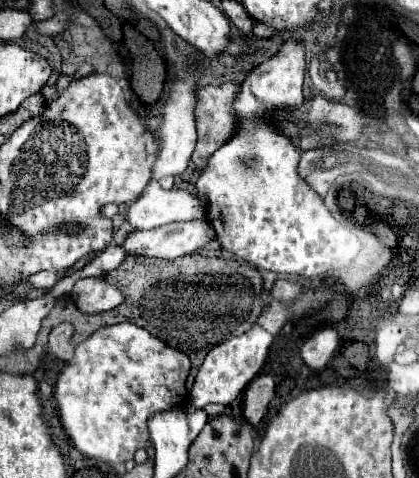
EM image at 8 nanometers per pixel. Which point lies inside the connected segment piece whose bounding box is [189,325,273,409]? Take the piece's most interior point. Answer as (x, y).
(228, 368)

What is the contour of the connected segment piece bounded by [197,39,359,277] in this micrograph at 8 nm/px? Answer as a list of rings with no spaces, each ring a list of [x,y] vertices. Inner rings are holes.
[[[287,39],[273,57],[257,65],[247,75],[235,97],[239,129],[229,143],[209,157],[209,165],[197,181],[197,191],[209,201],[207,221],[215,229],[221,247],[231,251],[239,261],[273,273],[317,277],[325,271],[347,267],[357,257],[359,239],[327,211],[325,203],[317,199],[317,193],[311,191],[309,185],[299,177],[297,163],[301,159],[301,151],[269,121],[269,113],[275,109],[299,107],[303,103],[305,65],[305,43],[299,39]]]

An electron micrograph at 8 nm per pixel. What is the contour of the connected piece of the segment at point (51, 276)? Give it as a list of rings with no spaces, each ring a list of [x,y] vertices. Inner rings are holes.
[[[41,271],[37,275],[31,275],[29,279],[26,279],[25,283],[31,283],[35,287],[45,287],[45,289],[51,289],[59,279],[63,279],[69,271]]]

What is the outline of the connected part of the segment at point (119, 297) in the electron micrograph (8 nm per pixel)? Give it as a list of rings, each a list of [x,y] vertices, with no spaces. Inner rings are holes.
[[[85,277],[75,283],[71,299],[85,313],[105,313],[125,303],[125,293],[109,285],[105,277]]]

